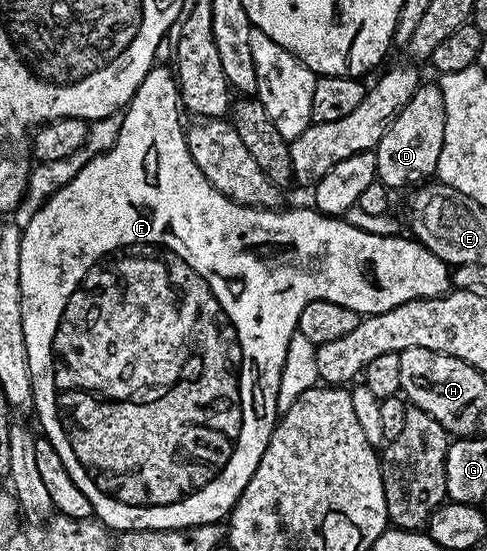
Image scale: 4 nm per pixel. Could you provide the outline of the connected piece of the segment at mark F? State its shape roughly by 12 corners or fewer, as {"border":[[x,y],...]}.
{"border":[[151,66],[21,230],[42,436],[112,531],[222,522],[314,301],[452,288],[238,205]]}

